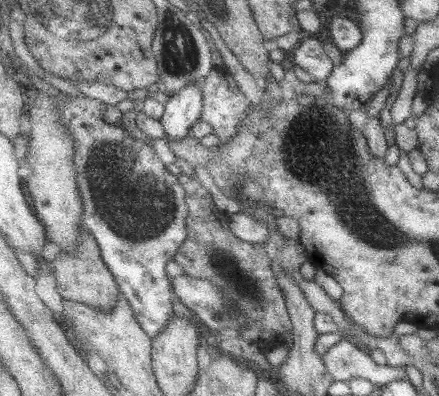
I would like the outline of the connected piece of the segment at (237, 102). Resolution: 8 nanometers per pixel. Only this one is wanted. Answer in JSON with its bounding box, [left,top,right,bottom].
[201,65,252,147]

